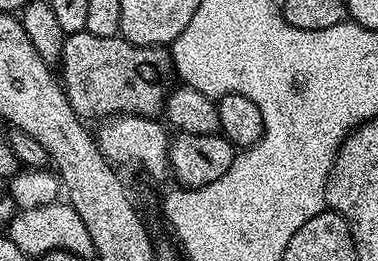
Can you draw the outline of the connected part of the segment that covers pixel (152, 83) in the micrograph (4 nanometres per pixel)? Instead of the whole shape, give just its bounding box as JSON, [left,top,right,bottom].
[58,32,174,119]

